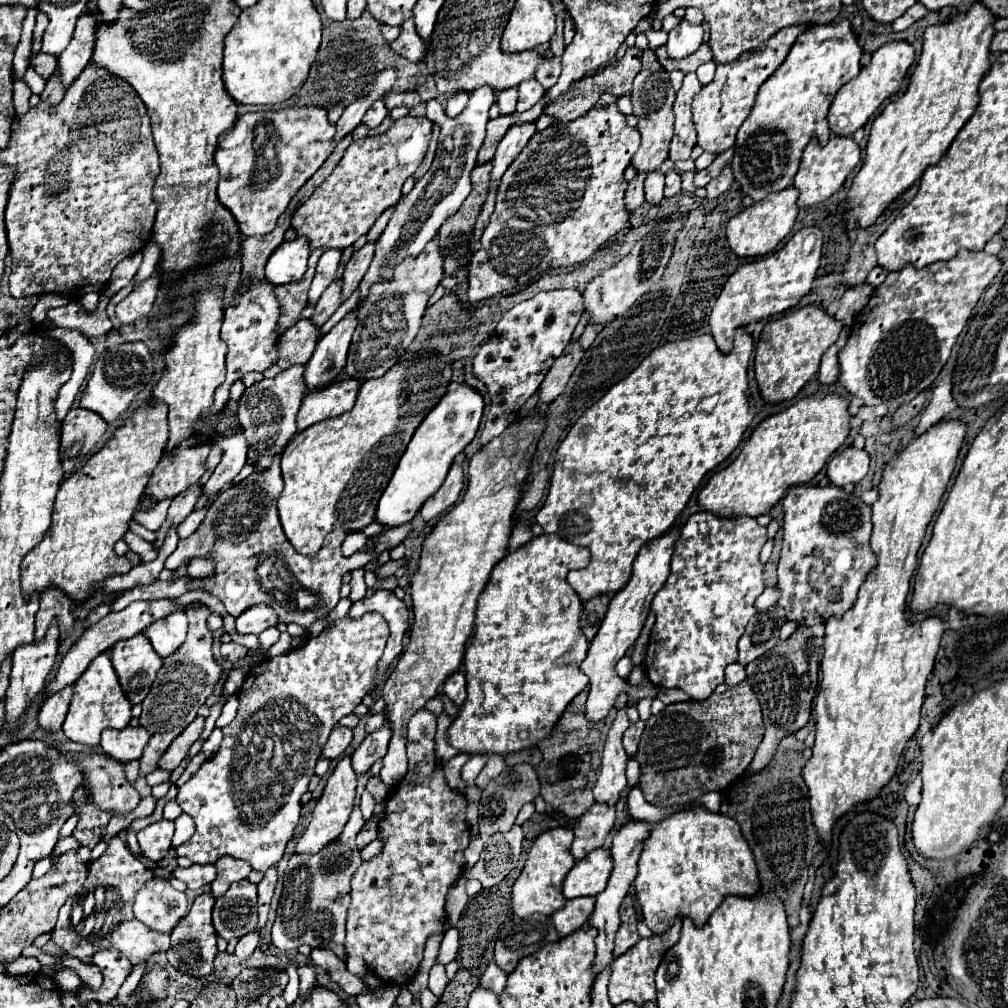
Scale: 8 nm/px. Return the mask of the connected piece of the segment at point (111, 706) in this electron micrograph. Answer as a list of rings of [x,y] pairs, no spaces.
[[[102,652],[96,656],[94,662],[90,662],[86,672],[76,680],[74,698],[70,702],[70,710],[66,714],[62,730],[66,738],[74,742],[80,742],[86,746],[98,746],[100,734],[104,728],[126,728],[130,724],[130,718],[132,718],[130,710],[132,710],[132,704],[120,688],[110,654]]]

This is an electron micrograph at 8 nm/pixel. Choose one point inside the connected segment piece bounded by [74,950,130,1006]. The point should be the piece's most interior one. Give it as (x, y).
(115, 968)

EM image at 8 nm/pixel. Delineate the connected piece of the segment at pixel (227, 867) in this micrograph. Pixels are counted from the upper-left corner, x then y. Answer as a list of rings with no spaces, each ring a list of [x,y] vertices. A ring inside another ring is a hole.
[[[222,856],[222,858],[218,858],[218,862],[216,862],[216,870],[218,870],[216,880],[210,884],[214,898],[222,896],[222,894],[228,890],[228,886],[230,886],[232,882],[238,882],[238,880],[248,878],[252,866],[246,864],[246,860]]]

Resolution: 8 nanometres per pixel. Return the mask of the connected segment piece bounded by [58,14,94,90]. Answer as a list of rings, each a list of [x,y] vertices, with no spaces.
[[[82,14],[76,22],[76,30],[68,48],[58,56],[58,74],[64,90],[68,90],[70,84],[88,66],[92,58],[92,48],[94,48],[94,16]]]

